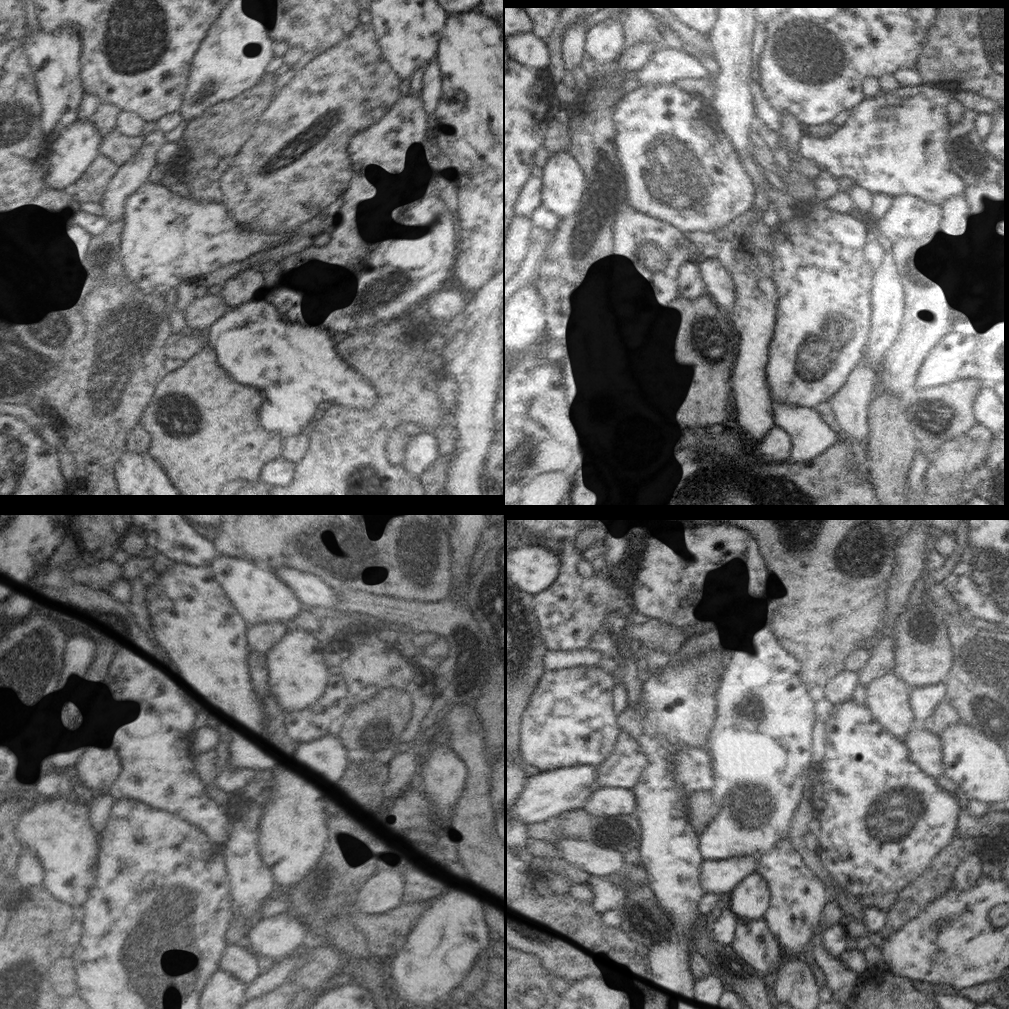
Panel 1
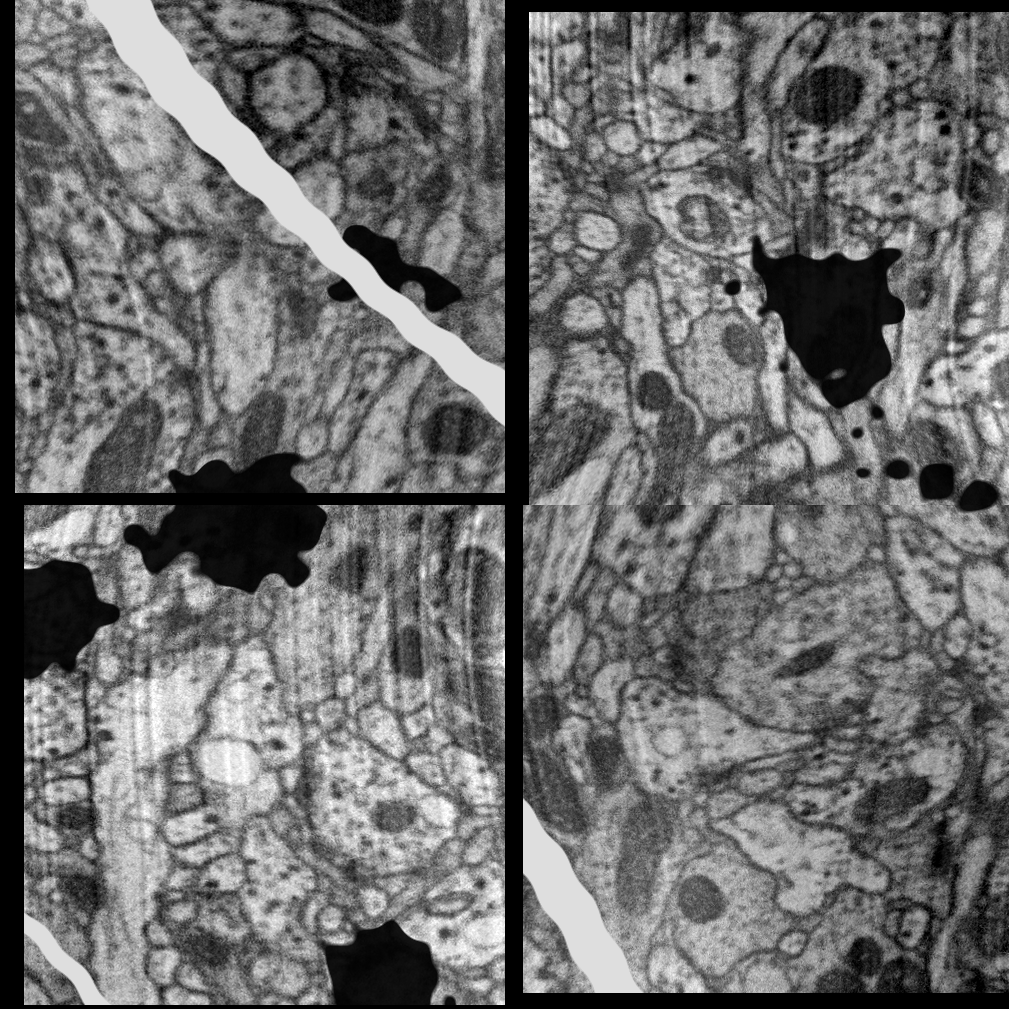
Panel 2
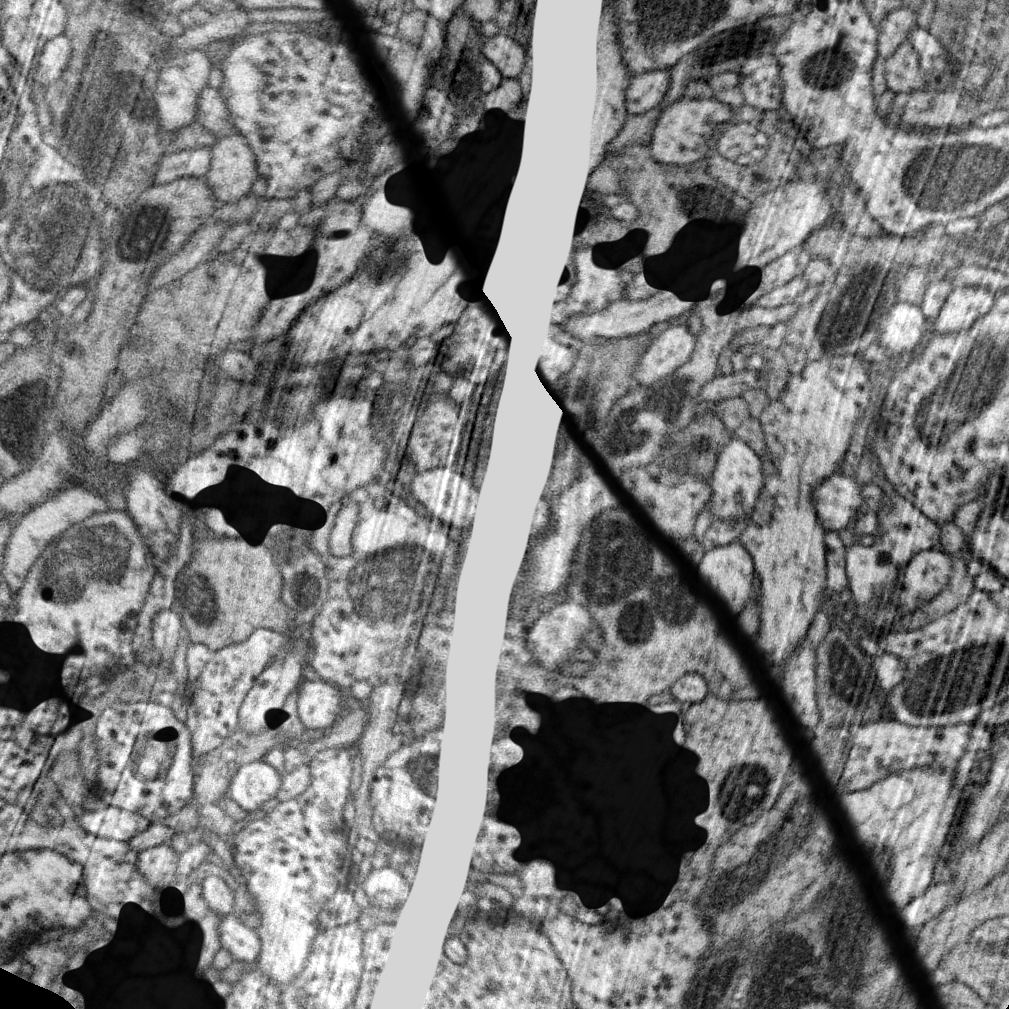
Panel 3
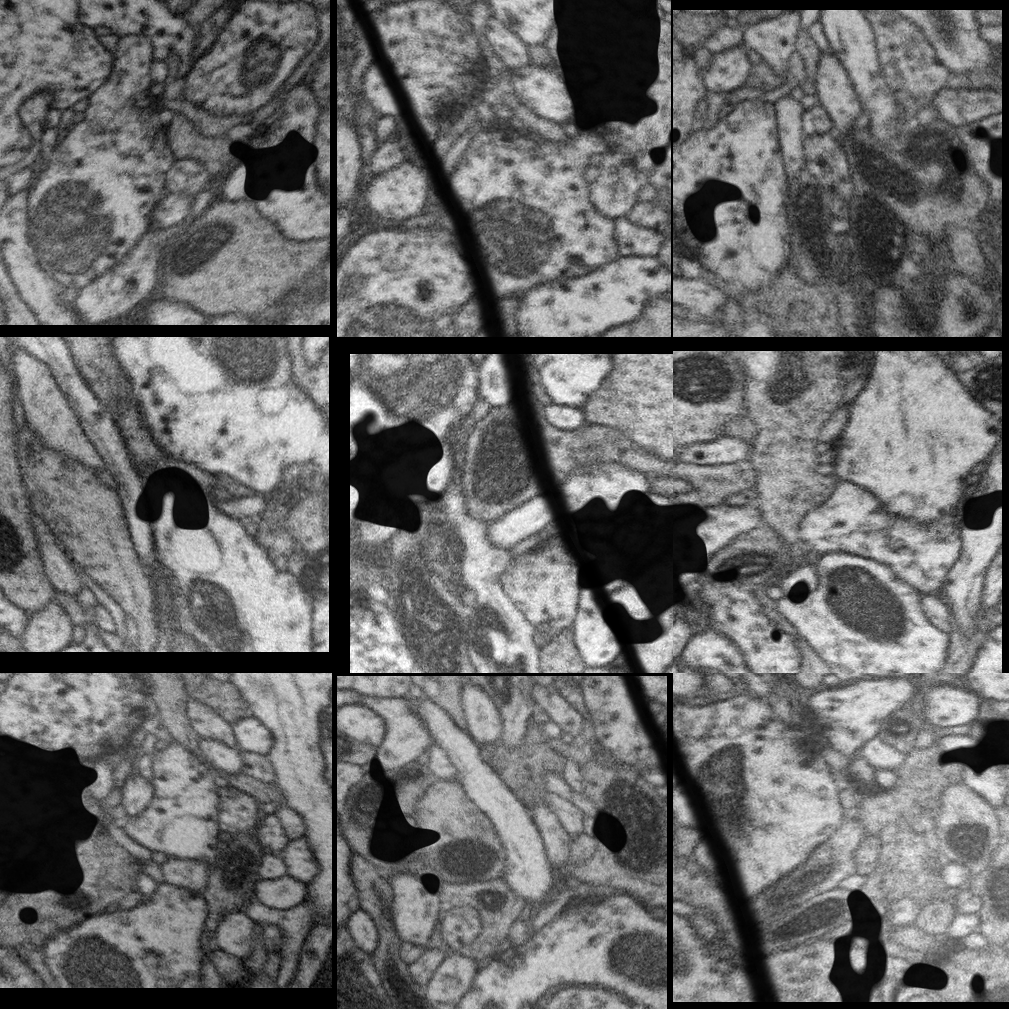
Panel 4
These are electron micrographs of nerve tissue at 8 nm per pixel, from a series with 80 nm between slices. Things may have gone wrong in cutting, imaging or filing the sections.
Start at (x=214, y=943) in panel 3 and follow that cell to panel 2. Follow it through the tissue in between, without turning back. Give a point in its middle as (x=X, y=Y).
(x=536, y=73)

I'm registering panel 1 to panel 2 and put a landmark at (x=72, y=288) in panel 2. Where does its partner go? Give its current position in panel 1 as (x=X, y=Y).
(x=118, y=772)

